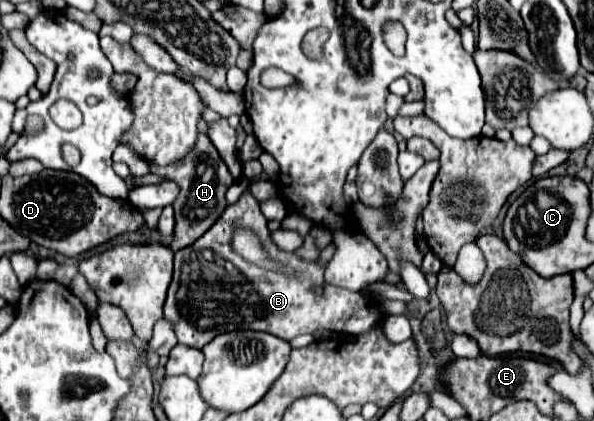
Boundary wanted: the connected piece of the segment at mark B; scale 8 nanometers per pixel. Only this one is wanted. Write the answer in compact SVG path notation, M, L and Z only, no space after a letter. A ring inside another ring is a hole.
M245 190L201 238L175 252L175 270L165 300L165 318L173 324L179 344L201 348L217 334L241 328L269 332L283 340L291 340L299 334L311 334L317 328L355 336L381 322L383 316L369 296L325 284L325 266L319 266L317 262L303 262L301 274L297 276L283 276L249 264L231 248L231 236L239 228L253 230L263 240L267 254L291 254L281 252L271 242L267 218L261 214L259 202L249 190ZM315 284L325 288L323 296L311 292L311 286Z

